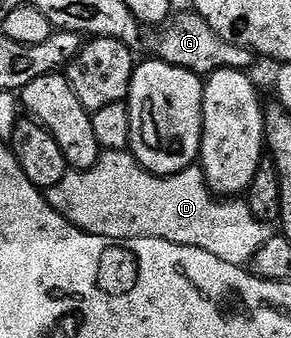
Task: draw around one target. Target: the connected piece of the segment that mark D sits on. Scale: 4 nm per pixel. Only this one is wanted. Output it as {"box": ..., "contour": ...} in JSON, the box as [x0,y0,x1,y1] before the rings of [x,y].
{"box":[45,150,271,266],"contour":[[[125,150],[106,151],[97,164],[85,172],[68,171],[58,184],[46,189],[45,197],[57,212],[68,217],[76,228],[84,232],[112,240],[134,240],[140,236],[163,238],[167,242],[207,250],[207,254],[215,254],[215,258],[223,258],[223,262],[242,266],[253,260],[259,246],[263,246],[263,242],[267,242],[271,235],[270,225],[259,220],[244,199],[218,198],[209,188],[200,167],[184,168],[173,176],[147,178],[145,169]]]}

